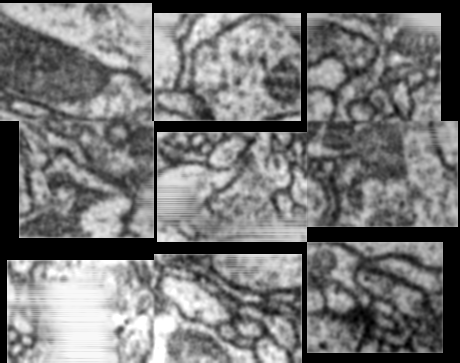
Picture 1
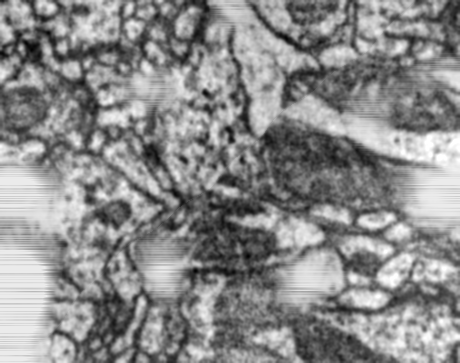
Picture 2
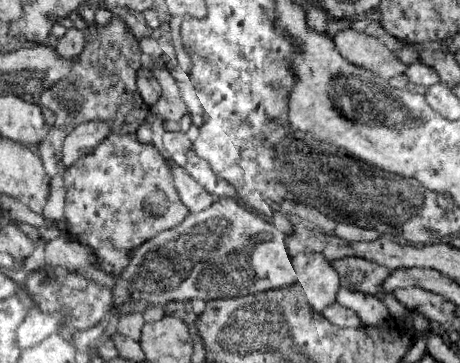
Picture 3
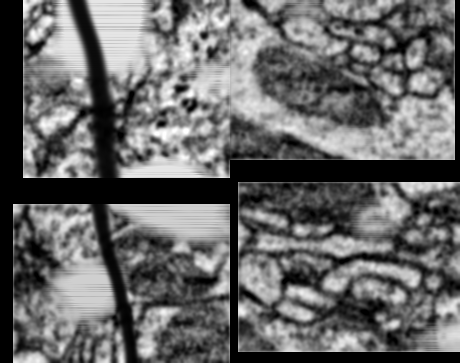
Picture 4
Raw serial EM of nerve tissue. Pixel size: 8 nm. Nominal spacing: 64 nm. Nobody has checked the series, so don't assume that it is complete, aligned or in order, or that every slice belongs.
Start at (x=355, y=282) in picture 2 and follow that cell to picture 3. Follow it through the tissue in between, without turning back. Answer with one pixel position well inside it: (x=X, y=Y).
(x=373, y=311)

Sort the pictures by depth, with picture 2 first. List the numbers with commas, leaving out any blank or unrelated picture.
2, 4, 3, 1

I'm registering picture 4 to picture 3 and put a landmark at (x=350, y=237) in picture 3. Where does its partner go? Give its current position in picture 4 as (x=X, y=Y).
(x=300, y=232)

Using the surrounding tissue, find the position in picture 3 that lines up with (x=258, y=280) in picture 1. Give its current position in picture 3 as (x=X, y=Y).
(x=422, y=28)

